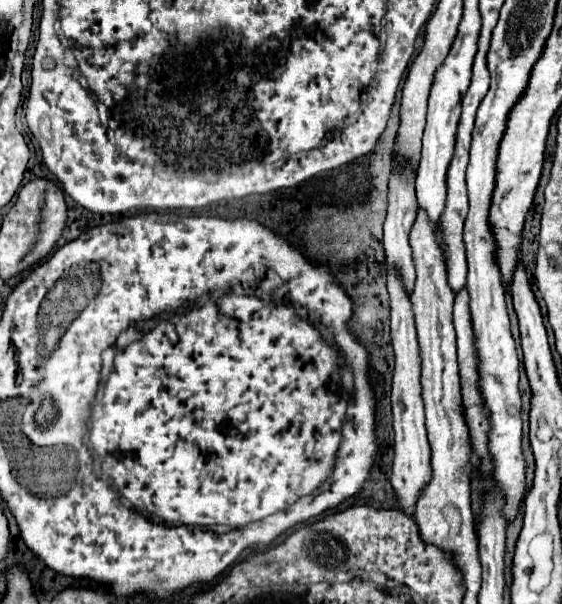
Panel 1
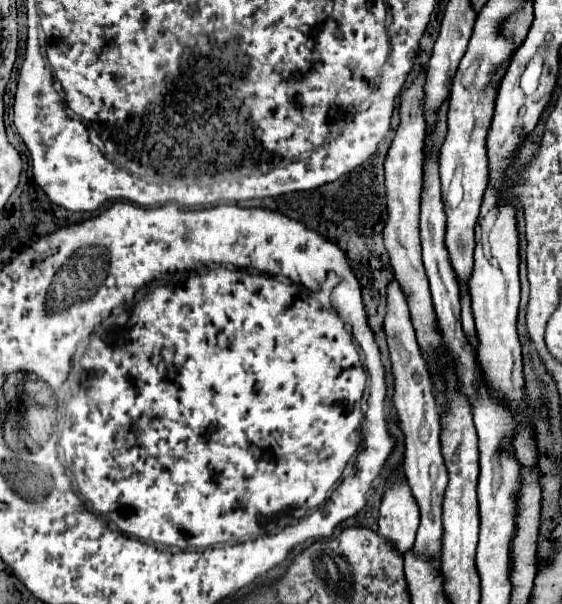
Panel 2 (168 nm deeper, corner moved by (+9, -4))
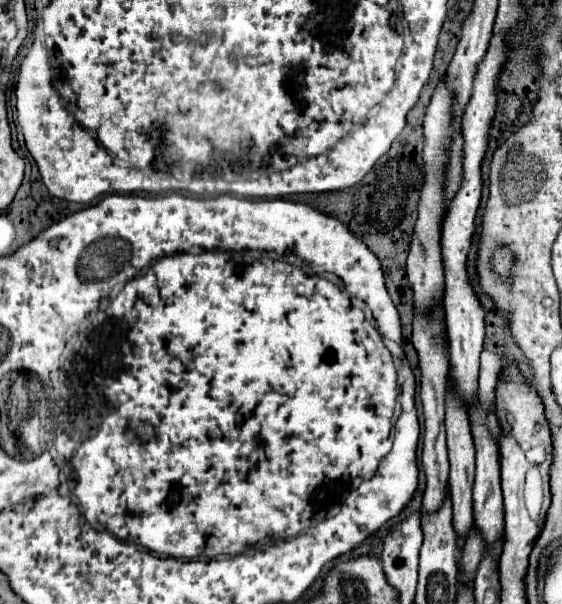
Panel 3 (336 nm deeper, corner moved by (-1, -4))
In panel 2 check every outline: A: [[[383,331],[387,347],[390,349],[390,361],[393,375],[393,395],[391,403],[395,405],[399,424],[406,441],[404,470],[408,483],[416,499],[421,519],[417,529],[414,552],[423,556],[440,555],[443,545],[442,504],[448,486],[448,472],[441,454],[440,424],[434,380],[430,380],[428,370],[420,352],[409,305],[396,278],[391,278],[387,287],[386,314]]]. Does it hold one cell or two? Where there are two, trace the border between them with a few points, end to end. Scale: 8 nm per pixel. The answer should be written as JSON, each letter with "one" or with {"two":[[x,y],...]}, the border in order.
{"A":"one"}

